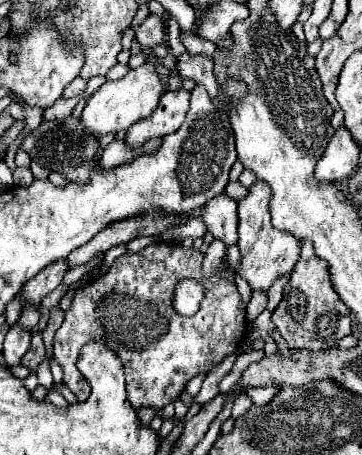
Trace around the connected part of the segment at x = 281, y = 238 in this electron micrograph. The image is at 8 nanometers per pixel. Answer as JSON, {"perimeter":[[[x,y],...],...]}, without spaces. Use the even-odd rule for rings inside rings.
{"perimeter":[[[257,180],[251,188],[249,194],[239,202],[239,224],[237,224],[237,246],[241,252],[241,266],[237,274],[245,278],[251,286],[253,292],[267,292],[267,288],[279,280],[281,276],[289,274],[299,258],[299,240],[293,234],[281,232],[275,226],[271,226],[271,216],[269,216],[269,198],[271,190],[265,186],[265,182]]]}

